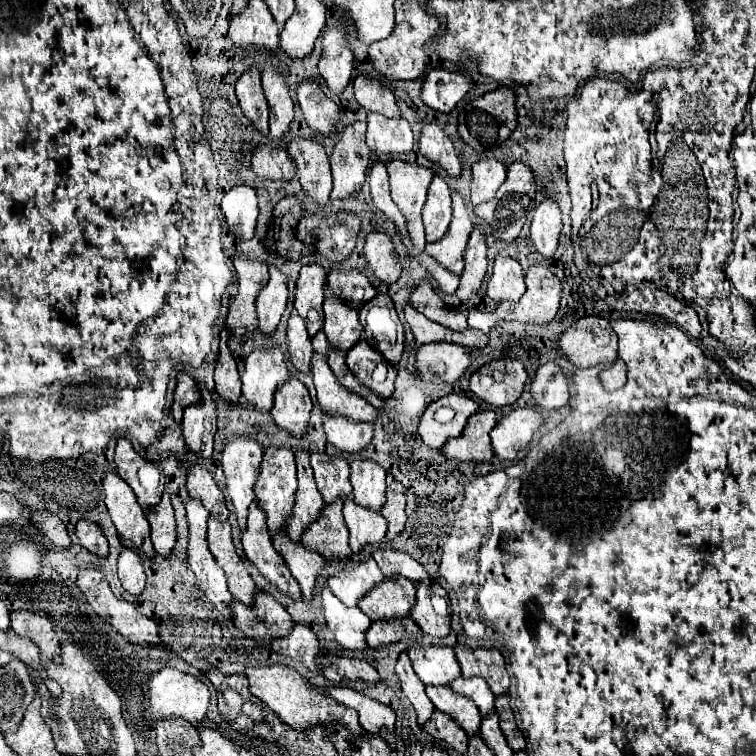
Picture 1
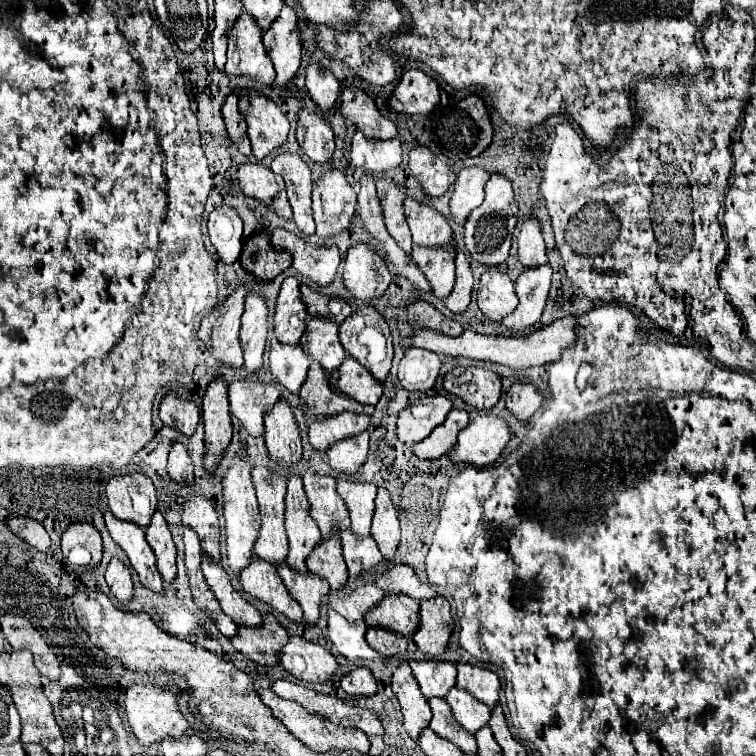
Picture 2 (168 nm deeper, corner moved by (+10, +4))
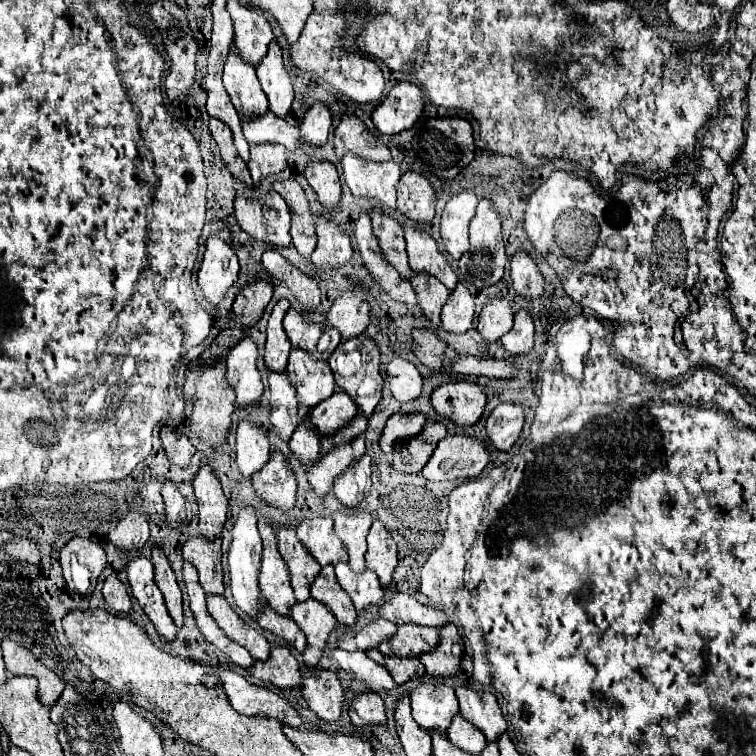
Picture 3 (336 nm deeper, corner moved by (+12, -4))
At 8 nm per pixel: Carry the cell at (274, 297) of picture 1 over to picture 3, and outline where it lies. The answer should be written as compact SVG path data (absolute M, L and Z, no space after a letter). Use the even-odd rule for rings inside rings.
M246 337L226 357L226 383L236 391L236 405L250 407L258 405L262 397L260 371L256 369L258 349L256 343Z

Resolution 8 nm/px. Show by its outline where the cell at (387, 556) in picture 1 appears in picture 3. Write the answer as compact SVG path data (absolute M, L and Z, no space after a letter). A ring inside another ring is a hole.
M398 593L380 609L382 619L392 621L394 625L424 625L424 627L444 627L448 625L448 617L440 609L430 609L418 603L414 597Z

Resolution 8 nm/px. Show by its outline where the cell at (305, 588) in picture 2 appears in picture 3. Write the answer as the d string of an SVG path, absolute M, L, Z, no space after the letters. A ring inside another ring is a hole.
M314 599L296 603L296 607L292 607L292 619L296 621L296 625L304 631L304 635L308 639L308 647L302 653L304 665L308 669L316 669L318 661L322 657L322 651L326 647L326 641L328 641L330 633L338 627L338 621L328 611L328 607L320 605Z

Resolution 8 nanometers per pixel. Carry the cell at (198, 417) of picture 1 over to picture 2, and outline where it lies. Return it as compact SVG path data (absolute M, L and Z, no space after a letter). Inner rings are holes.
M176 441L170 449L170 459L168 459L168 475L170 479L178 483L194 483L194 465L192 465L192 455L188 447L180 441Z

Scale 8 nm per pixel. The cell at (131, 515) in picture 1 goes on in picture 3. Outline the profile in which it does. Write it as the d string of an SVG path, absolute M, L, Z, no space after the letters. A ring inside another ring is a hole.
M128 553L128 581L132 595L138 599L140 607L148 615L148 619L154 623L158 635L164 641L176 639L176 625L172 623L168 611L164 611L164 599L160 595L160 589L154 583L154 567L148 557L142 553Z

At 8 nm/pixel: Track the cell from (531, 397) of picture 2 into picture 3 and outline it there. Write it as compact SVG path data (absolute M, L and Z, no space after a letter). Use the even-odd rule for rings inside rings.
M500 403L486 419L486 437L498 451L508 451L522 433L524 409L514 403Z

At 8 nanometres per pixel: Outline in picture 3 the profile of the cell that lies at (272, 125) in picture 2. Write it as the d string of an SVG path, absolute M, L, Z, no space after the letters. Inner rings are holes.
M252 145L250 147L250 175L254 185L258 187L260 181L272 173L280 173L286 169L286 149L280 145Z

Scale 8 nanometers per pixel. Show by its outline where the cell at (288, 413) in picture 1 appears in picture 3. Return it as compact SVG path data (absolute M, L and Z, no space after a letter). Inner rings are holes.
M272 453L268 467L252 477L252 487L256 495L280 511L288 511L296 501L296 479L290 463L280 453Z

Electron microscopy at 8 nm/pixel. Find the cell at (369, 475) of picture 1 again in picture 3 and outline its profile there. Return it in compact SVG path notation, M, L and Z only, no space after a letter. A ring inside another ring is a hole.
M336 511L332 515L334 531L340 537L346 553L348 565L352 571L362 573L364 567L364 553L366 553L366 535L372 525L372 517L366 511Z

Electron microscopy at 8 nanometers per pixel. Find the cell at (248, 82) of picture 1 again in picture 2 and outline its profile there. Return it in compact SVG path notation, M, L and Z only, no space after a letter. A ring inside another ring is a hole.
M234 89L226 97L226 101L222 105L222 115L224 115L226 129L228 129L228 135L230 135L232 143L240 149L240 153L244 153L246 157L250 157L252 155L252 145L250 145L248 131L246 131L246 119L244 119L244 115L238 109L238 101L240 101L240 95Z

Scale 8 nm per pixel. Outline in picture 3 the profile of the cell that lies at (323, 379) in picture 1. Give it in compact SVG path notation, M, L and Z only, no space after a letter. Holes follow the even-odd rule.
M358 437L352 443L344 443L344 447L334 447L334 451L330 451L328 455L322 455L320 463L316 463L312 471L306 471L312 491L318 495L326 495L334 487L336 477L342 475L364 453L366 453L364 439Z

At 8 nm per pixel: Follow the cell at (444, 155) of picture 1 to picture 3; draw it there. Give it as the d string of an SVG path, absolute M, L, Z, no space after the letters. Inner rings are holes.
M404 173L396 185L398 211L416 223L430 223L434 217L436 191L418 173Z

